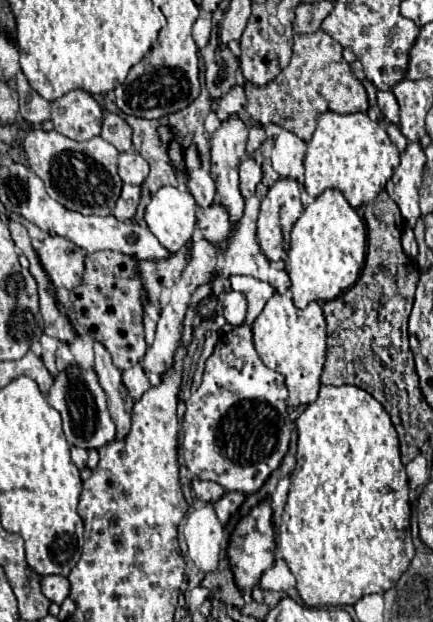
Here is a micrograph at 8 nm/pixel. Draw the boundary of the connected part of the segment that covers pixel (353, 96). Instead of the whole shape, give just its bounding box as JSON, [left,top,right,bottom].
[244,30,368,142]

